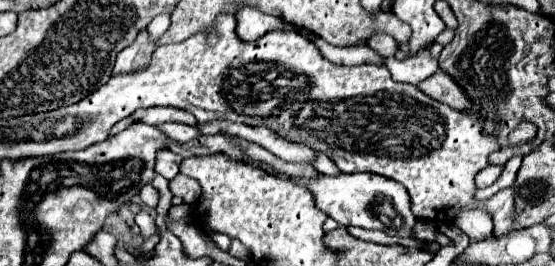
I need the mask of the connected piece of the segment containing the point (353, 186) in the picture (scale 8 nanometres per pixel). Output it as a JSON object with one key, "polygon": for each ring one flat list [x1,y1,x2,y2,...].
{"polygon":[[340,174,340,176,320,176,316,180,306,180,312,190,316,204,322,212,334,218,342,226,360,226,368,230,380,230,388,236,414,238,414,226,418,218,410,208,410,194,396,180,388,180,380,174]]}

